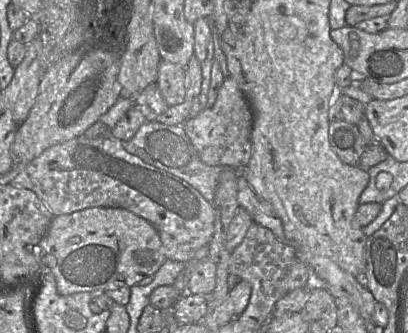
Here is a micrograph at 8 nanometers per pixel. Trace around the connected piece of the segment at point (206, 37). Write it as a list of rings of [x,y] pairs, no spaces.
[[[199,18],[193,24],[195,44],[194,55],[202,67],[202,86],[199,99],[204,110],[207,106],[211,83],[211,70],[214,61],[214,43],[207,18]]]

